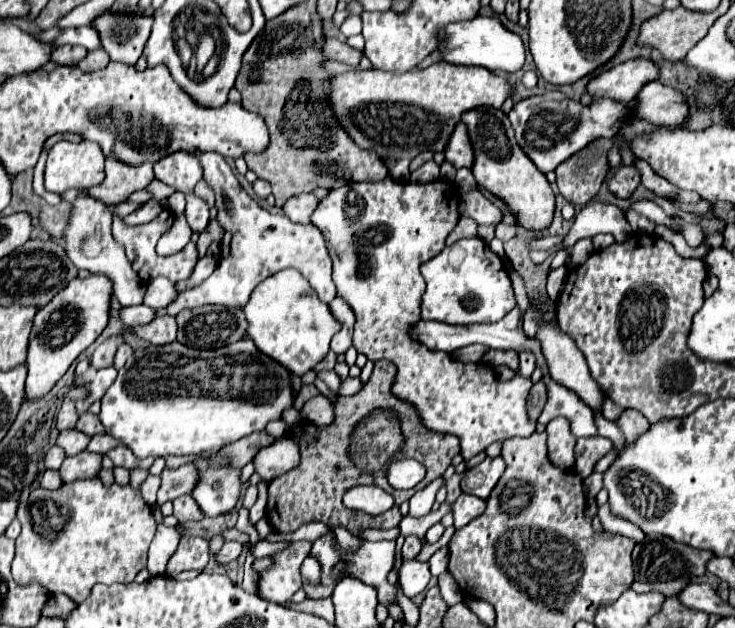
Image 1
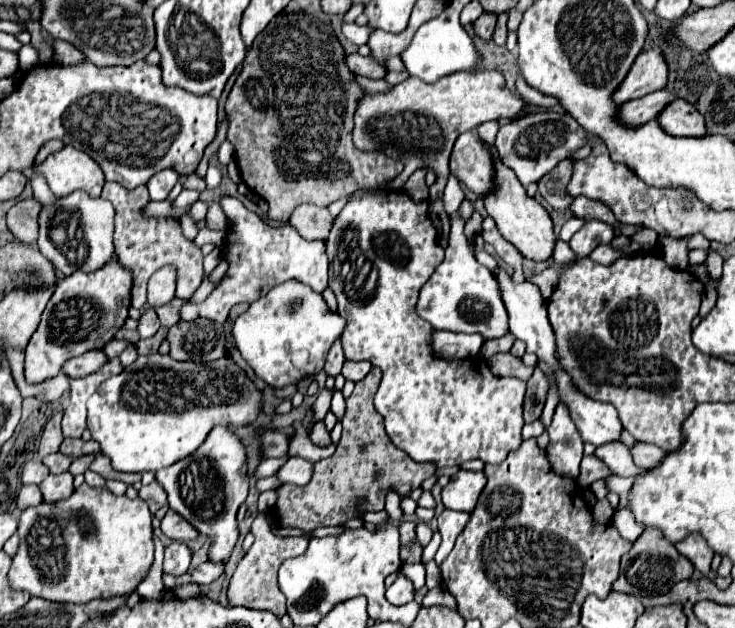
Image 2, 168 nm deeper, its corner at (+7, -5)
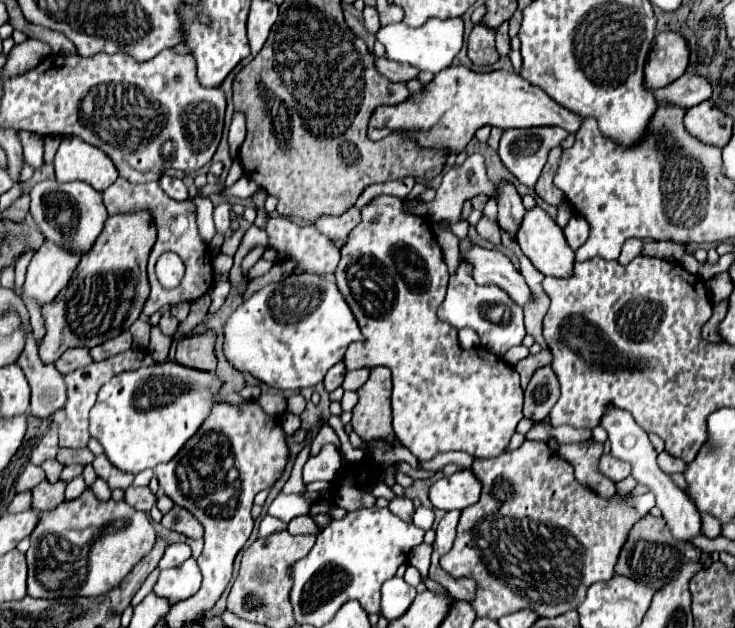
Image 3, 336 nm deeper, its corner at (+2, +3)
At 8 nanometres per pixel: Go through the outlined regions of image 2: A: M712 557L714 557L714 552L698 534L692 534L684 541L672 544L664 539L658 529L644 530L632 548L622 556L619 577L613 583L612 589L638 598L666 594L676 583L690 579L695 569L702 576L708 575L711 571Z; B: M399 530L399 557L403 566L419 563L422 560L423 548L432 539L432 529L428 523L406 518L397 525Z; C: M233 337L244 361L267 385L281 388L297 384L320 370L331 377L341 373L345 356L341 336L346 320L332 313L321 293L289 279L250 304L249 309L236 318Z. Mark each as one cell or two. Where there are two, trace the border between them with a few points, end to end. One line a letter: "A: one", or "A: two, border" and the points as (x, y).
A: two, border (675, 544), (675, 548), (695, 568)
B: two, border (417, 521), (414, 528), (416, 540), (423, 547)
C: two, border (340, 338), (337, 337), (327, 350), (323, 369)

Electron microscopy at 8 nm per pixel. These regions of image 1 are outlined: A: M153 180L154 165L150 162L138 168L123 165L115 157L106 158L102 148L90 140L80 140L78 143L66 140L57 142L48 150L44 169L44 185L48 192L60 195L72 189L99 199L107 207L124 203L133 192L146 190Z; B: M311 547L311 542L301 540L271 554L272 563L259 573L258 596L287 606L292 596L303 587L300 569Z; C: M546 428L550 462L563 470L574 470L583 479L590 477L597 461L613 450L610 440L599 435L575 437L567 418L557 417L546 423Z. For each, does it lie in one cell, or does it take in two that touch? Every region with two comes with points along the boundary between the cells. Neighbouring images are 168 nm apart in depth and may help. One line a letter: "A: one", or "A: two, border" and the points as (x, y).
A: two, border (106, 158), (103, 167), (105, 175), (103, 181), (92, 186), (86, 193)
B: one
C: two, border (578, 437), (574, 445), (575, 460), (573, 469)

